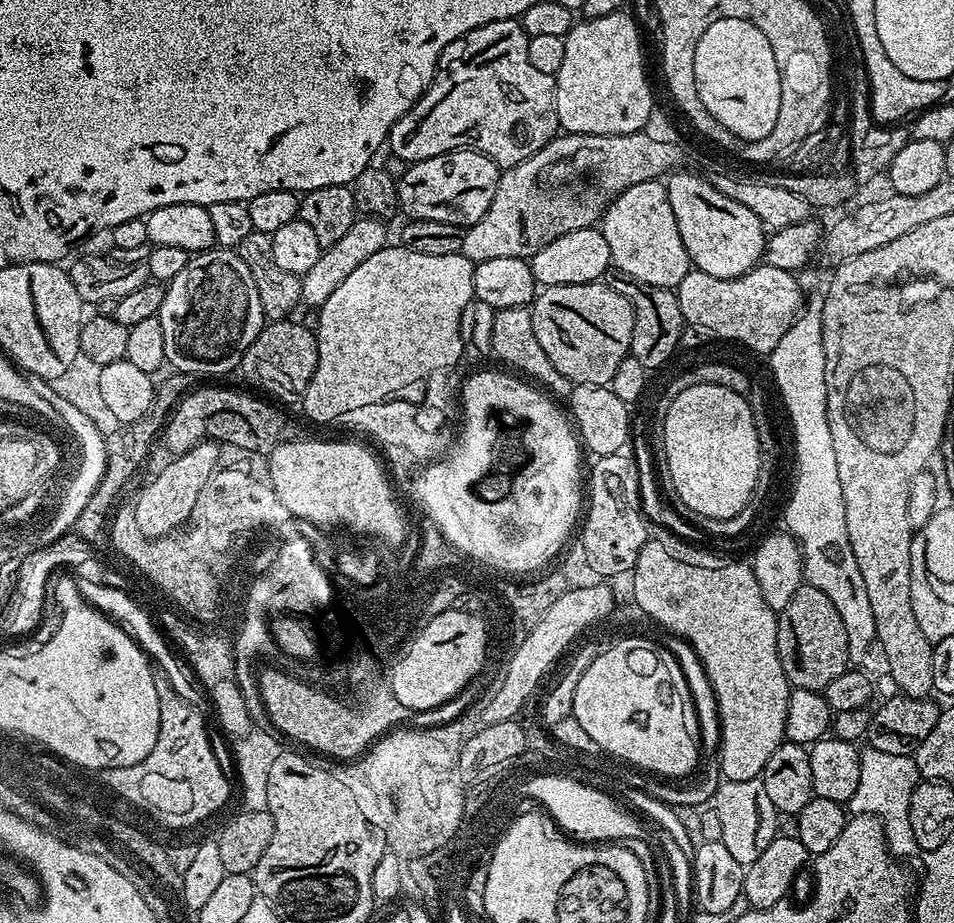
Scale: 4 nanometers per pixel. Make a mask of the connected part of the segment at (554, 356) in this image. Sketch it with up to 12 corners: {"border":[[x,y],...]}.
{"border":[[603,282],[541,287],[534,334],[573,385],[611,385],[634,310]]}

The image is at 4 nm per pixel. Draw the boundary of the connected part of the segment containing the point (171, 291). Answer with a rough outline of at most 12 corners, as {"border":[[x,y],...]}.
{"border":[[235,250],[195,253],[167,281],[165,361],[235,373],[264,329]]}

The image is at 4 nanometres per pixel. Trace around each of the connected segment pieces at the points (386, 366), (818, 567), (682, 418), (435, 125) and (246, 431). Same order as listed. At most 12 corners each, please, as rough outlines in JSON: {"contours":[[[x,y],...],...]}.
{"contours":[[[370,254],[320,305],[304,412],[462,360],[474,265]],[[807,301],[775,348],[796,439],[783,527],[804,579],[846,626],[848,659],[877,643],[846,534],[826,418],[819,312]],[[699,384],[667,401],[666,462],[686,506],[733,518],[760,464],[751,407]],[[519,19],[450,42],[398,118],[408,164],[459,148],[513,168],[561,131]],[[197,387],[172,412],[162,440],[189,452],[232,415],[233,446],[267,454],[301,439],[267,399]]]}

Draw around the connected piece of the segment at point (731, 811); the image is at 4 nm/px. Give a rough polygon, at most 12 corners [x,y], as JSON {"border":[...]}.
{"border":[[763,779],[724,780],[720,843],[750,865],[776,835]]}

